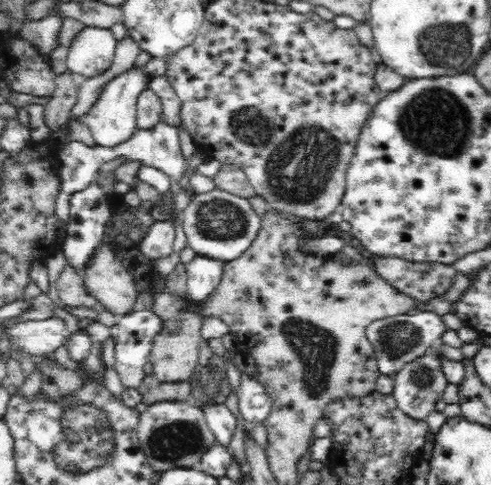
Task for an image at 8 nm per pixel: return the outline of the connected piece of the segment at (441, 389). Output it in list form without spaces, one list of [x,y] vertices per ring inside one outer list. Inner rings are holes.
[[[424,353],[403,365],[394,374],[393,395],[400,410],[410,418],[424,421],[435,411],[435,404],[442,400],[450,384],[442,371],[441,356]]]

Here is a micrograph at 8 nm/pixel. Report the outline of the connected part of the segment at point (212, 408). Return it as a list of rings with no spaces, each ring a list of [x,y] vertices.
[[[205,402],[201,404],[201,409],[218,444],[228,446],[238,426],[238,418],[224,403]]]

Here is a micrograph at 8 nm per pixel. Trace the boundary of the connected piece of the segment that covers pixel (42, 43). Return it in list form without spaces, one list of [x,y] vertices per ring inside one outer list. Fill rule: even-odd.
[[[48,15],[40,20],[26,18],[15,30],[15,34],[34,45],[40,52],[48,54],[59,43],[57,32],[60,25],[61,18],[57,16]]]

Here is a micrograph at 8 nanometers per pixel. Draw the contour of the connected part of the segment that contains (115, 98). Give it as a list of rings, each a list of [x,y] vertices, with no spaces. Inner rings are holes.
[[[142,69],[119,74],[104,86],[98,100],[88,111],[86,116],[80,117],[84,125],[88,126],[96,146],[103,149],[113,149],[122,142],[129,141],[137,127],[137,98],[138,93],[146,86],[150,77]]]

